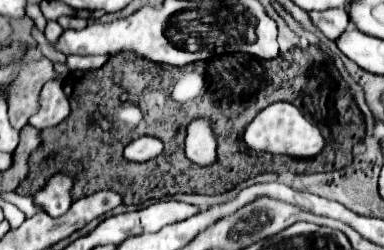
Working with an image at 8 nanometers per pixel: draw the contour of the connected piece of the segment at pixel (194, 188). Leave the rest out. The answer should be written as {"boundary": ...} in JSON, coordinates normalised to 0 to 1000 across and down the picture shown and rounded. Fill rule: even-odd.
{"boundary":[[[818,176],[750,200],[740,208],[740,232],[682,240],[651,216],[578,216],[474,272],[401,256],[346,208],[310,208],[260,276],[188,288],[167,320],[167,360],[182,392],[188,448],[161,496],[109,520],[109,576],[78,624],[78,704],[68,712],[68,736],[42,760],[47,776],[99,768],[146,688],[198,696],[193,800],[219,792],[224,768],[245,776],[255,736],[266,736],[266,760],[313,768],[323,816],[375,808],[375,768],[380,800],[385,784],[396,800],[422,800],[427,784],[453,784],[464,768],[573,776],[693,680],[724,696],[745,680],[807,696],[885,680],[922,640],[917,592],[953,544],[948,464],[927,424],[906,336],[880,280],[870,296],[870,240]],[[724,400],[776,424],[792,464],[849,536],[849,584],[828,624],[807,640],[750,640],[745,624],[641,592],[641,568],[630,560],[641,496],[682,432]],[[245,448],[271,448],[294,504],[286,528],[250,520],[260,512],[234,500]],[[505,472],[547,472],[557,488],[568,536],[568,632],[547,664],[495,656],[479,624],[484,504]],[[375,536],[422,560],[427,608],[370,656],[333,648],[313,616],[313,592]],[[901,552],[906,576],[891,576]],[[125,672],[141,688],[115,688]]]}

